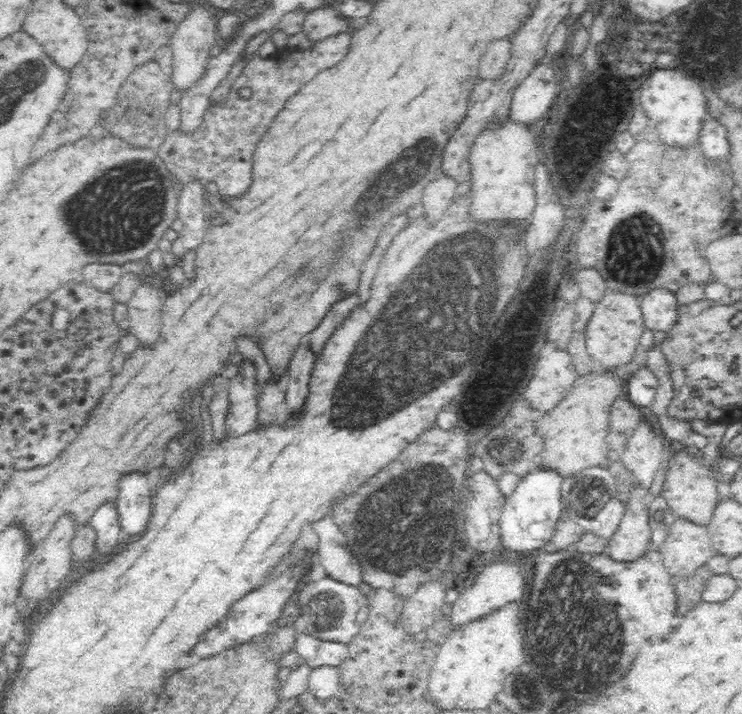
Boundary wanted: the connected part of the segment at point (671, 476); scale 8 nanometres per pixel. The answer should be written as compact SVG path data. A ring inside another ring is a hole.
M685 448L677 451L672 459L672 466L670 466L662 492L668 500L670 510L676 516L702 524L702 526L706 526L712 520L712 514L718 504L718 482L716 482L715 472L708 470L702 464L699 455L694 454L693 451Z

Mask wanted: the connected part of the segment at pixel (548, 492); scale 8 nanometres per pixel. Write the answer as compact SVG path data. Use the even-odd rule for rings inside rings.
M552 467L531 468L519 479L513 492L506 496L502 509L501 535L506 540L508 548L526 552L528 548L549 546L549 540L554 534L556 524L563 509L563 475Z

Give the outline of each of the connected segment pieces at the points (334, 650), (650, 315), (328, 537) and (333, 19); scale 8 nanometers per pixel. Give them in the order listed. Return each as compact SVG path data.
M303 630L298 634L298 638L296 652L312 669L319 666L338 668L349 657L349 643L322 640L308 635Z
M656 288L647 292L642 298L642 313L647 330L669 333L678 324L680 306L676 293L667 289Z
M332 518L316 522L314 530L320 534L320 546L316 546L317 560L324 566L328 576L351 585L362 584L362 566L356 561L346 534L332 524Z
M325 5L307 14L303 30L310 40L321 41L328 36L354 32L359 25L355 26L353 21L345 18L333 7Z

